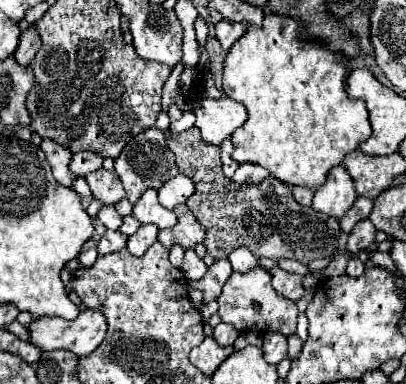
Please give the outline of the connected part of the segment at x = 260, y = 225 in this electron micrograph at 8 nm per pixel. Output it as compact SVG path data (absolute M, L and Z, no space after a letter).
M197 128L169 138L167 146L177 156L179 172L193 178L197 186L187 206L205 226L205 246L215 260L227 258L235 248L245 246L257 258L289 258L309 264L315 258L325 258L343 248L345 236L341 234L339 222L297 204L291 196L291 186L285 186L275 178L265 178L265 182L257 186L237 186L233 180L225 178L221 174L219 148L205 144Z

